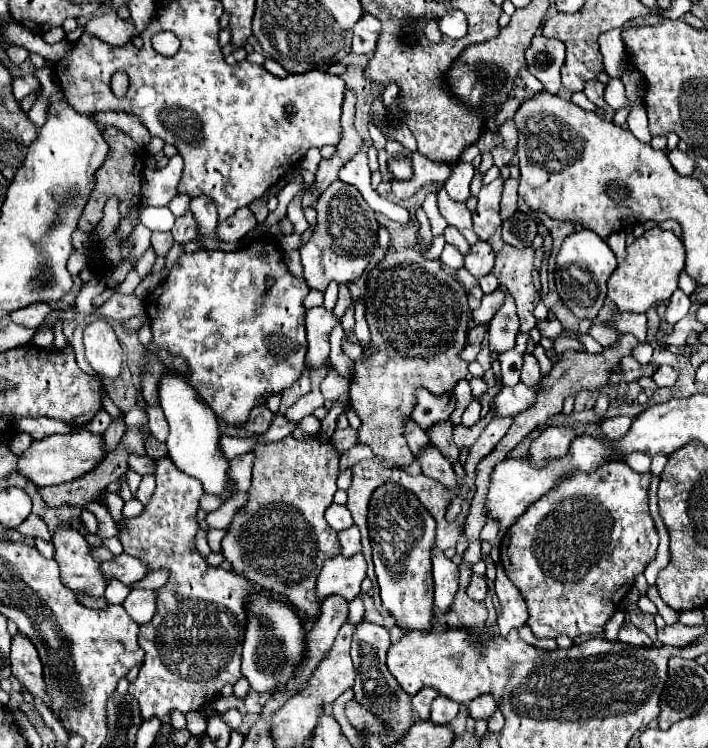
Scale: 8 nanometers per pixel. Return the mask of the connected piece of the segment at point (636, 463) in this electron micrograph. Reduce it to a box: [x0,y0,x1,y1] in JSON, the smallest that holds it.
[626,452,650,472]

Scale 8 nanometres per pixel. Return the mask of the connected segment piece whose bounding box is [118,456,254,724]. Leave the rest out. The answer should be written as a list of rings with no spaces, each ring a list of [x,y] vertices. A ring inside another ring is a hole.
[[[168,456],[158,458],[154,496],[144,506],[140,516],[122,518],[118,522],[118,538],[126,554],[136,556],[138,560],[146,562],[146,568],[150,572],[160,570],[160,568],[168,570],[168,582],[156,592],[158,594],[156,614],[148,624],[140,626],[138,642],[142,650],[146,652],[146,656],[140,666],[138,678],[128,688],[128,692],[140,704],[140,716],[144,720],[156,716],[160,718],[162,724],[170,724],[172,710],[188,714],[192,710],[200,710],[200,706],[206,708],[208,702],[212,702],[226,684],[236,684],[242,676],[240,654],[242,654],[242,638],[244,638],[244,626],[246,626],[244,600],[248,594],[254,592],[254,586],[238,574],[232,574],[220,566],[216,568],[210,566],[206,558],[196,550],[196,532],[198,532],[196,510],[198,510],[198,502],[202,494],[204,490],[198,480],[186,476],[184,472],[178,472],[178,468],[174,468]]]

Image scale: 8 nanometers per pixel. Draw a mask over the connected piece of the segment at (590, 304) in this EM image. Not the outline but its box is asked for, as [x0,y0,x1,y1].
[556,230,616,320]

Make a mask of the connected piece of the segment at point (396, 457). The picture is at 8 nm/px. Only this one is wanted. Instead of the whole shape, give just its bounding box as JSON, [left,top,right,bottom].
[350,214,470,468]

